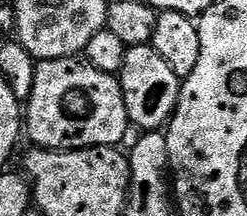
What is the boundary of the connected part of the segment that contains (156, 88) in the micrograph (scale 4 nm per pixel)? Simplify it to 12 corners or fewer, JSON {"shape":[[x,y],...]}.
{"shape":[[150,44],[128,48],[117,73],[128,121],[166,129],[181,78]]}

